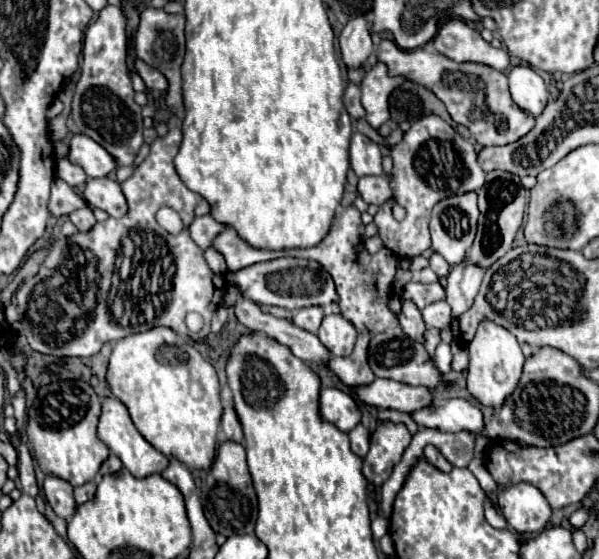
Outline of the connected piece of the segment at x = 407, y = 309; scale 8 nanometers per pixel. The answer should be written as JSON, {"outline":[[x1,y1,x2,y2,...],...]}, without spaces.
{"outline":[[401,300,401,305,399,323,403,333,409,335,411,339,419,341,419,343,425,343,423,333,427,331,427,325,425,325,425,321,421,317,421,311,409,300]]}

